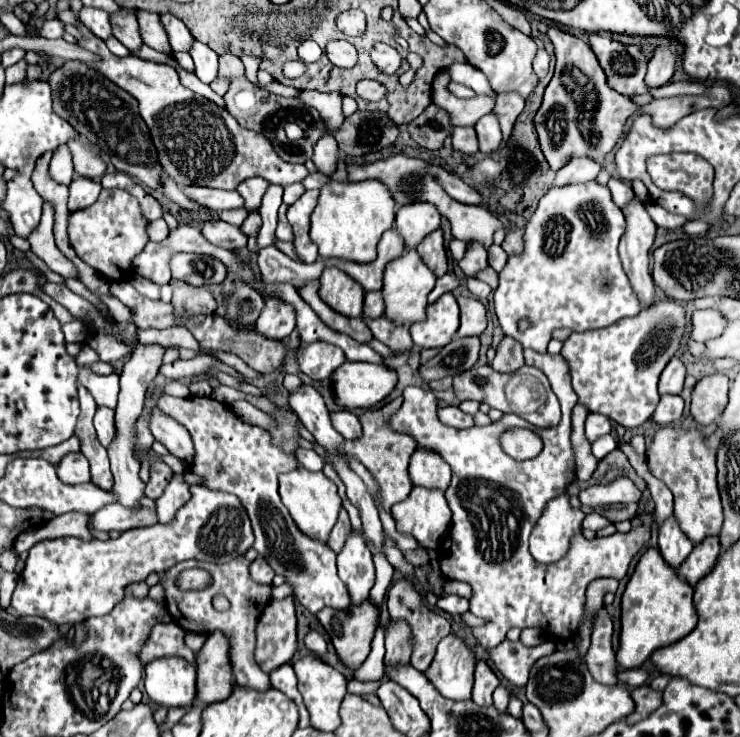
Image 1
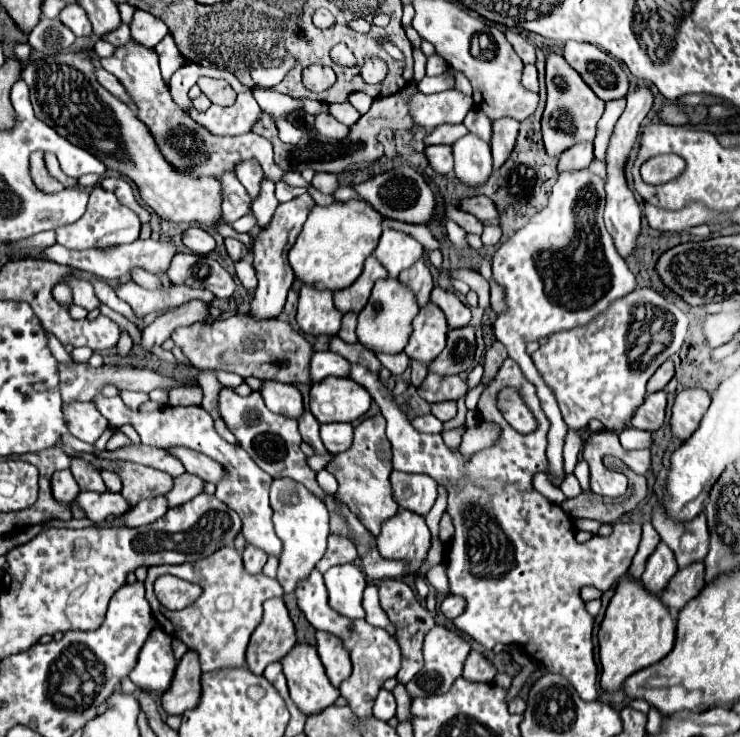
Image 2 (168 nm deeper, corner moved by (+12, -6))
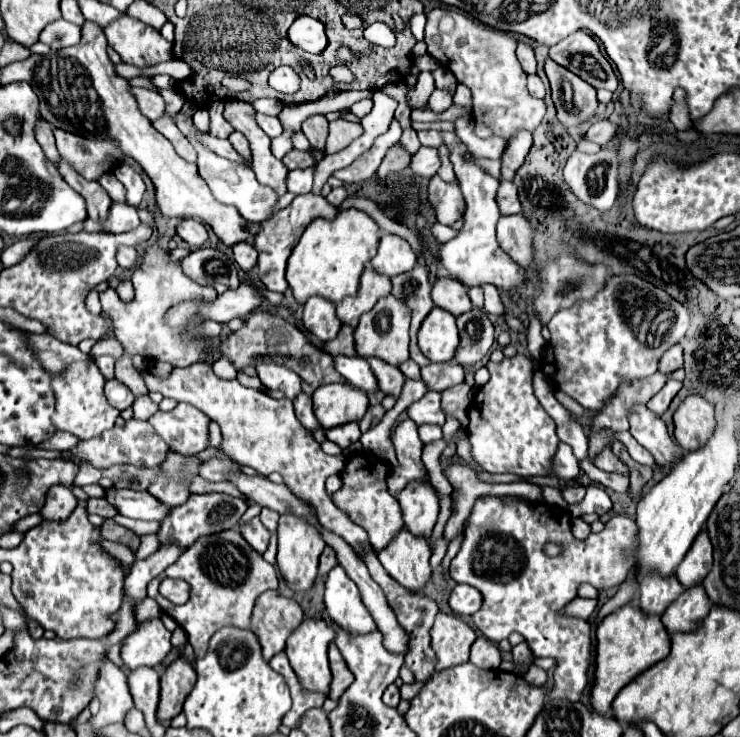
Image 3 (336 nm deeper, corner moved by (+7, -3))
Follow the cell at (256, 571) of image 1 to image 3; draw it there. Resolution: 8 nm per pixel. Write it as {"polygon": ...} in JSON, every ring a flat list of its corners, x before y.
{"polygon":[[253,518,253,520,247,522,247,524,241,524,241,534,243,534,243,538,249,542,249,546,251,546,253,550,257,550,259,554,263,554,263,552,267,550,271,534,269,534,269,530,261,524,259,518]]}

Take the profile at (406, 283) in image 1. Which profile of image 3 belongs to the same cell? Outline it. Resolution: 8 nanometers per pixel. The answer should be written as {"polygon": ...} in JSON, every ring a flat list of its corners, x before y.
{"polygon":[[393,294,381,298,369,314,363,314,359,326,355,328,355,350,361,356,377,356,393,366,399,366,409,358,409,308,403,302,397,302]]}

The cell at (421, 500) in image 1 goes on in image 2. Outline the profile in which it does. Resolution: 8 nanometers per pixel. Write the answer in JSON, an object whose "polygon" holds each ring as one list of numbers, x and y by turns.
{"polygon":[[400,511,382,525,376,537,376,549,384,559,406,561,406,575,414,575,426,561,430,549,430,529,416,513]]}

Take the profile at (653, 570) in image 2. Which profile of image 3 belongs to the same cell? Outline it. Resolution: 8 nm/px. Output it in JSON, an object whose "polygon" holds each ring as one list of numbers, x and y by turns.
{"polygon":[[645,574,639,580,641,586,641,610,647,614,663,614,665,608,683,592,681,582,673,578,657,578,657,574]]}

